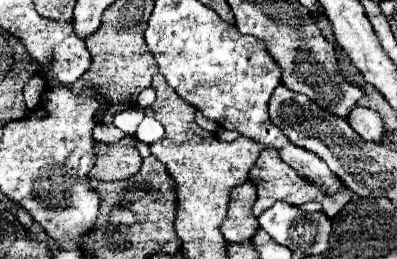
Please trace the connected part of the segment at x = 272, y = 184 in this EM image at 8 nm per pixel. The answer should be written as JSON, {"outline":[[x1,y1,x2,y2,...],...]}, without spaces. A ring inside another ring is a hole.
{"outline":[[272,148,262,150,260,158,256,160,256,164,254,164,252,172,250,172,250,180,256,182,256,188,258,188,258,200,256,200,256,204,254,204,254,216,260,216,264,210,268,210,274,202,280,200,280,202,294,204,294,206,302,206,302,204,306,204,306,202,320,202,320,204,322,204,322,212,324,212,328,218,334,218,334,216,350,202,350,194,352,194,348,188,342,190,342,192,338,192,338,194,334,194,334,196,324,194,324,192,318,190,314,184,302,180,288,164,284,164,284,162,280,160,278,152,272,150]]}

